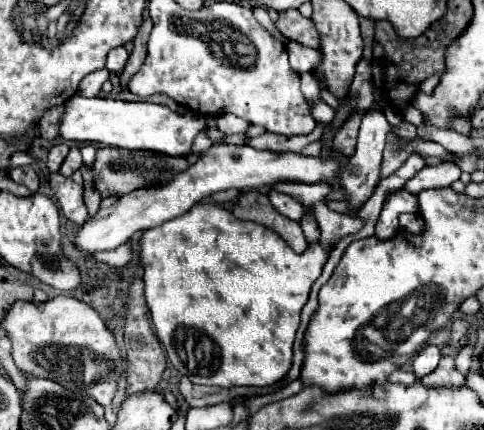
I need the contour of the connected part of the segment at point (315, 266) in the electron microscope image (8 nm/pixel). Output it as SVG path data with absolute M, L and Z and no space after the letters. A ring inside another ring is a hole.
M195 204L183 216L145 230L141 238L141 260L145 264L145 300L171 364L195 384L205 386L271 386L287 376L293 364L293 342L301 310L311 286L321 276L329 258L323 244L295 254L271 228L237 220L229 210L215 204Z

